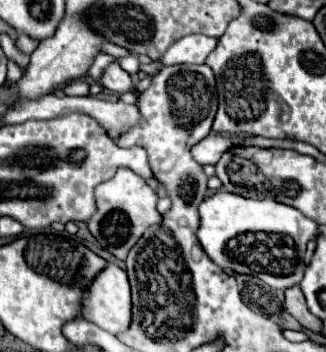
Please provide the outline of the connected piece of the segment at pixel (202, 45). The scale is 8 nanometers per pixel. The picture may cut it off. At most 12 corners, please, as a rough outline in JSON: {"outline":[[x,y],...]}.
{"outline":[[184,36],[160,58],[160,68],[204,64],[218,40]]}

